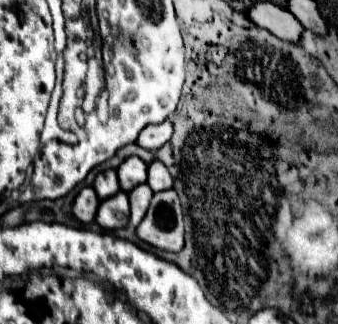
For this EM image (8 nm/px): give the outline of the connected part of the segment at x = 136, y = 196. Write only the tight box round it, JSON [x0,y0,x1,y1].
[129,183,153,227]

